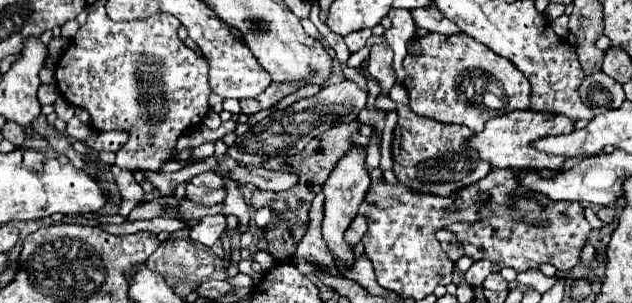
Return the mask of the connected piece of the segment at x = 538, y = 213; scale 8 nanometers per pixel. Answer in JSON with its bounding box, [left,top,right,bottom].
[448,168,590,272]

